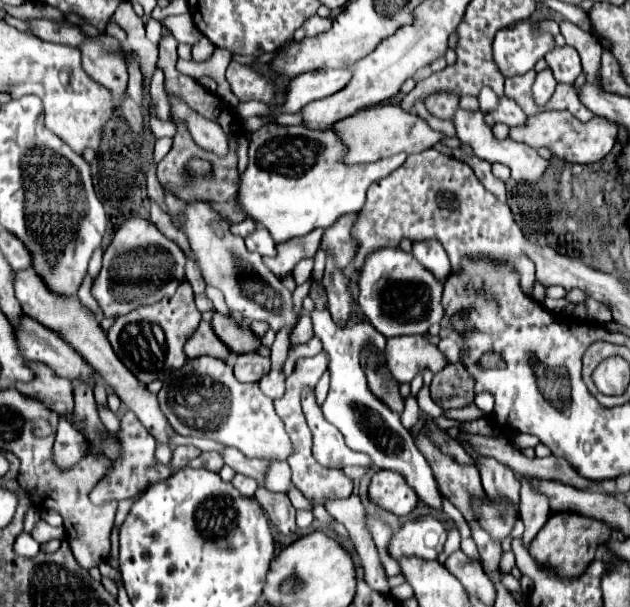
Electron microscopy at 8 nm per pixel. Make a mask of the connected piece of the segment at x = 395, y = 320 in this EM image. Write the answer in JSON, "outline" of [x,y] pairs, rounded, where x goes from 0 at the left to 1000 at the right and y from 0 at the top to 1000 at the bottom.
{"outline":[[[608,409],[592,415],[576,448],[570,451],[570,507],[583,521],[583,527],[611,554],[637,554],[637,550],[675,550],[687,534],[700,530],[706,511],[700,504],[703,468],[687,458],[687,451],[659,432],[656,418],[627,409]]]}

